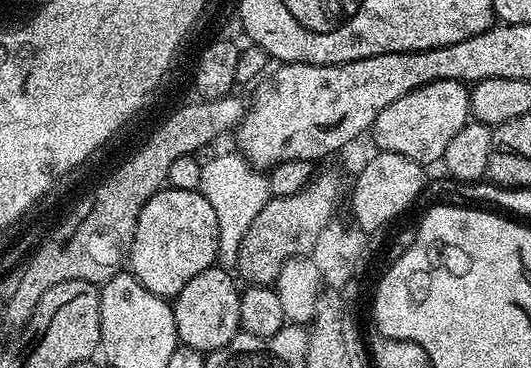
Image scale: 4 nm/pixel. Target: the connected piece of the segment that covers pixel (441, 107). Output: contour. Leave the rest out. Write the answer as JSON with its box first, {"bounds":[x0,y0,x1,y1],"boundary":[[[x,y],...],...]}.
{"bounds":[372,80,471,164],"boundary":[[[436,80],[432,84],[424,84],[408,96],[400,96],[380,116],[376,116],[372,127],[375,147],[378,150],[396,152],[400,156],[408,156],[408,160],[416,160],[423,164],[441,163],[444,148],[448,148],[448,140],[460,132],[467,122],[471,121],[470,91],[467,83],[456,80]]]}

